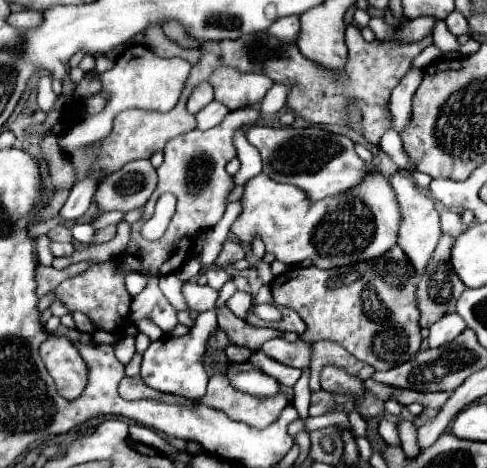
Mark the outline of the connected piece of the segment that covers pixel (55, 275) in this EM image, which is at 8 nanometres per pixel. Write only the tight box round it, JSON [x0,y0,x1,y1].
[37,261,91,297]

